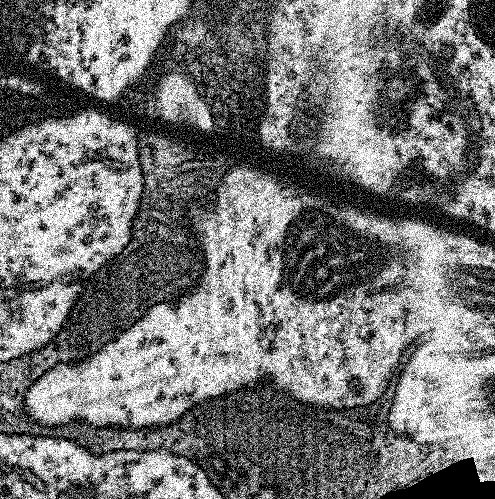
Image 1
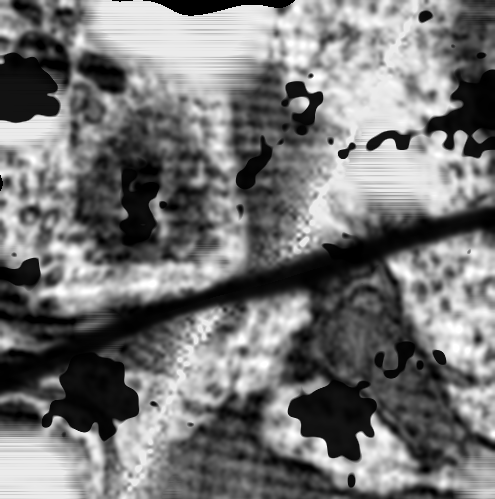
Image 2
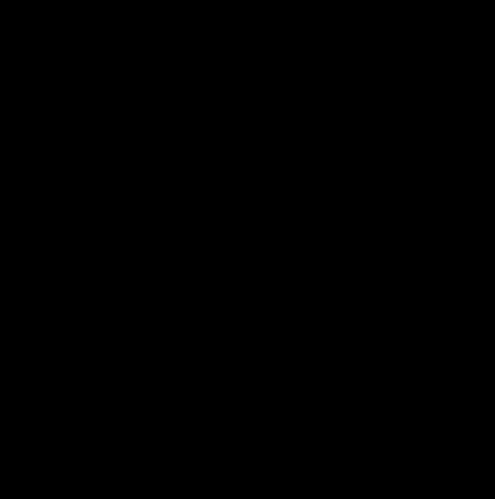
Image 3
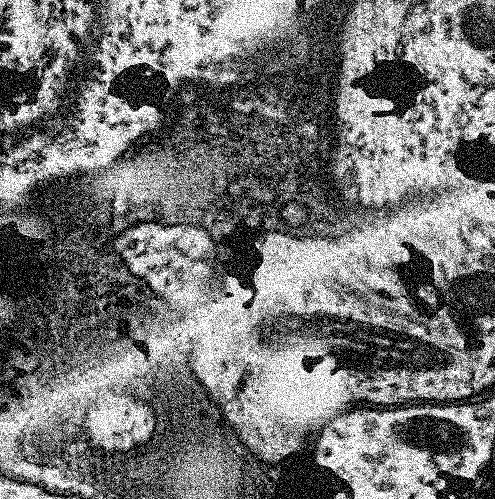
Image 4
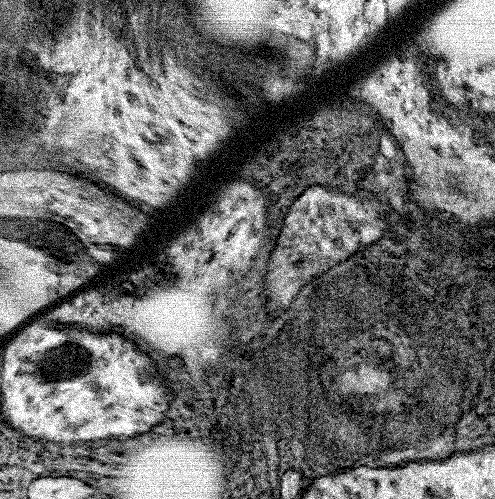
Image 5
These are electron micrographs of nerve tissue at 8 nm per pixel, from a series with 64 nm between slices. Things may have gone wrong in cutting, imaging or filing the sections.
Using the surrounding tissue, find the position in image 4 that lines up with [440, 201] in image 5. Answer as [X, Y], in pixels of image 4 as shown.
[79, 218]

